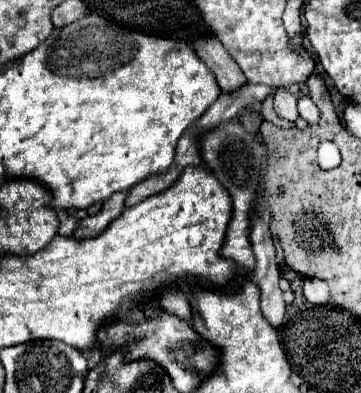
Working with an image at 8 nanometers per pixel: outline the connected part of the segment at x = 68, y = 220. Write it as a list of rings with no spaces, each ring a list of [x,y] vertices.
[[[61,213],[61,215],[59,215],[59,221],[61,221],[59,233],[61,233],[61,235],[73,235],[73,231],[75,231],[75,227],[77,227],[77,219],[75,219],[75,217],[67,217],[67,213]]]

